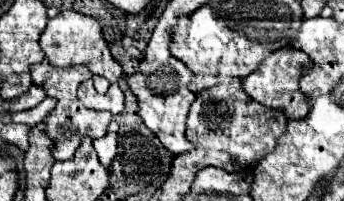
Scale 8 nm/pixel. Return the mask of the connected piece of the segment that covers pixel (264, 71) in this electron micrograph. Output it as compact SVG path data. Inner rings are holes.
M281 47L279 51L273 51L269 57L265 57L257 71L253 71L251 75L247 75L243 79L243 89L247 91L247 95L251 99L255 99L271 109L283 111L289 119L303 119L309 113L309 103L303 97L303 93L299 91L301 71L305 67L311 67L311 61L303 51L297 51L293 47Z

